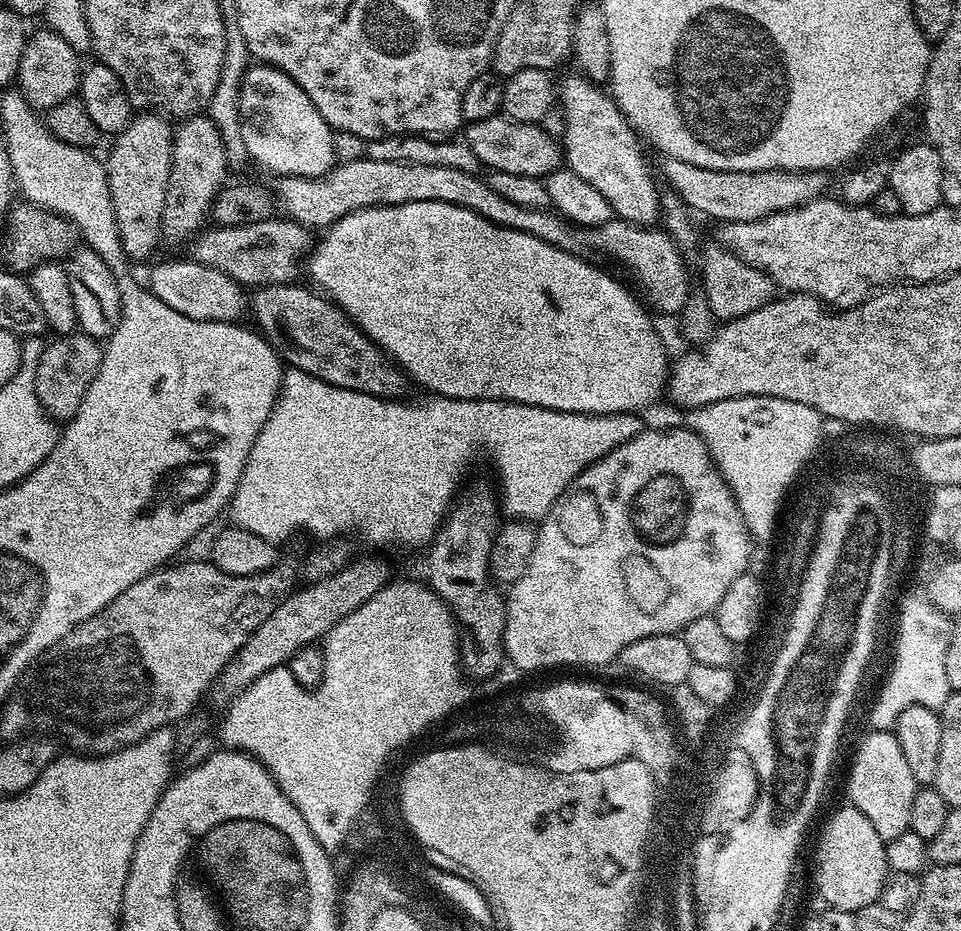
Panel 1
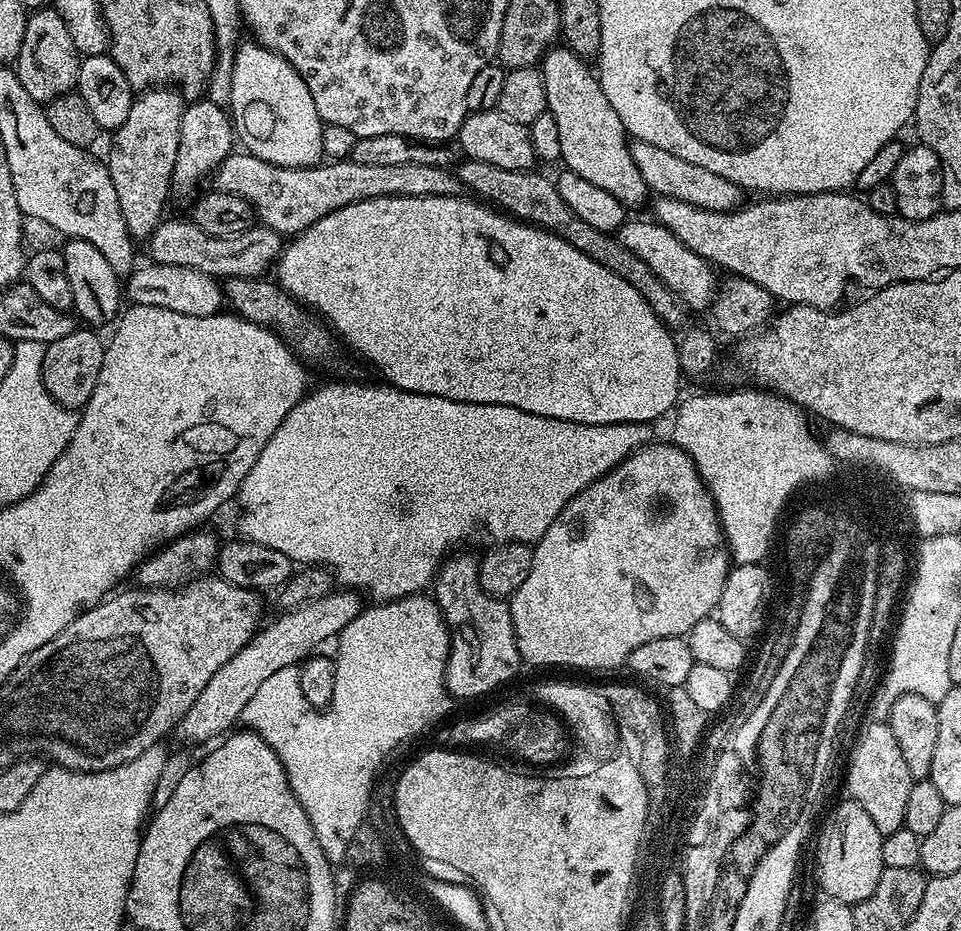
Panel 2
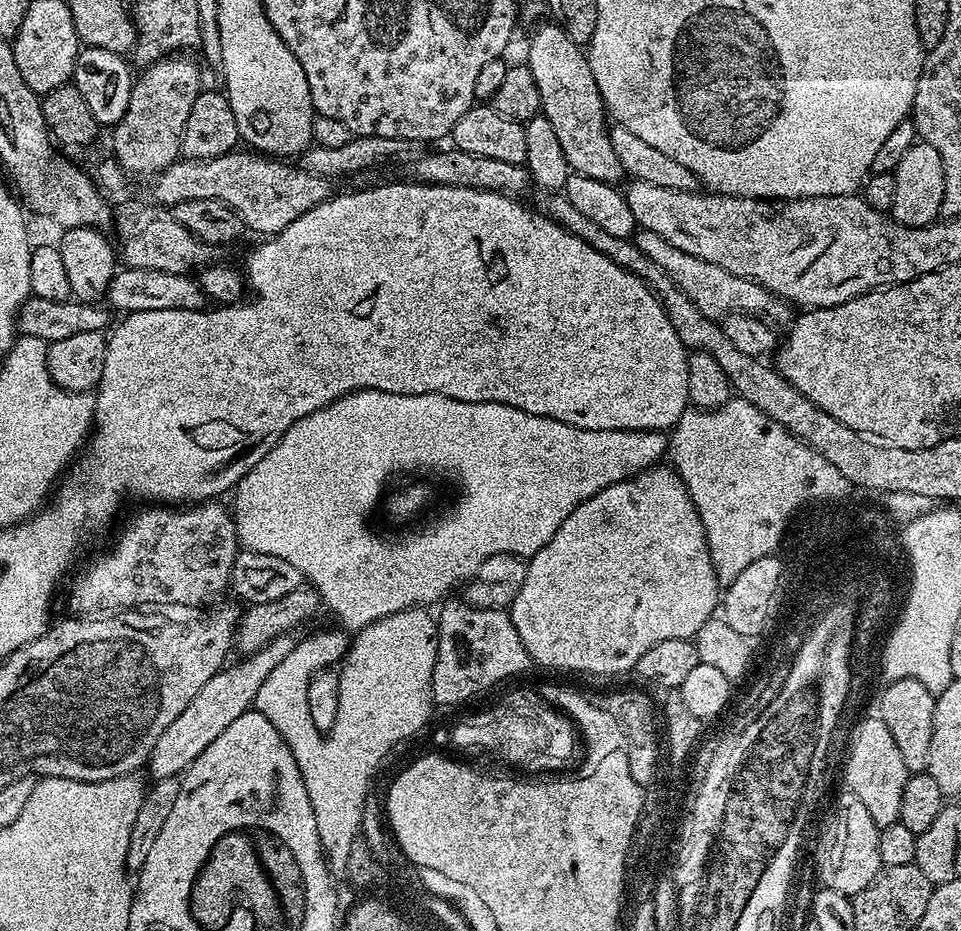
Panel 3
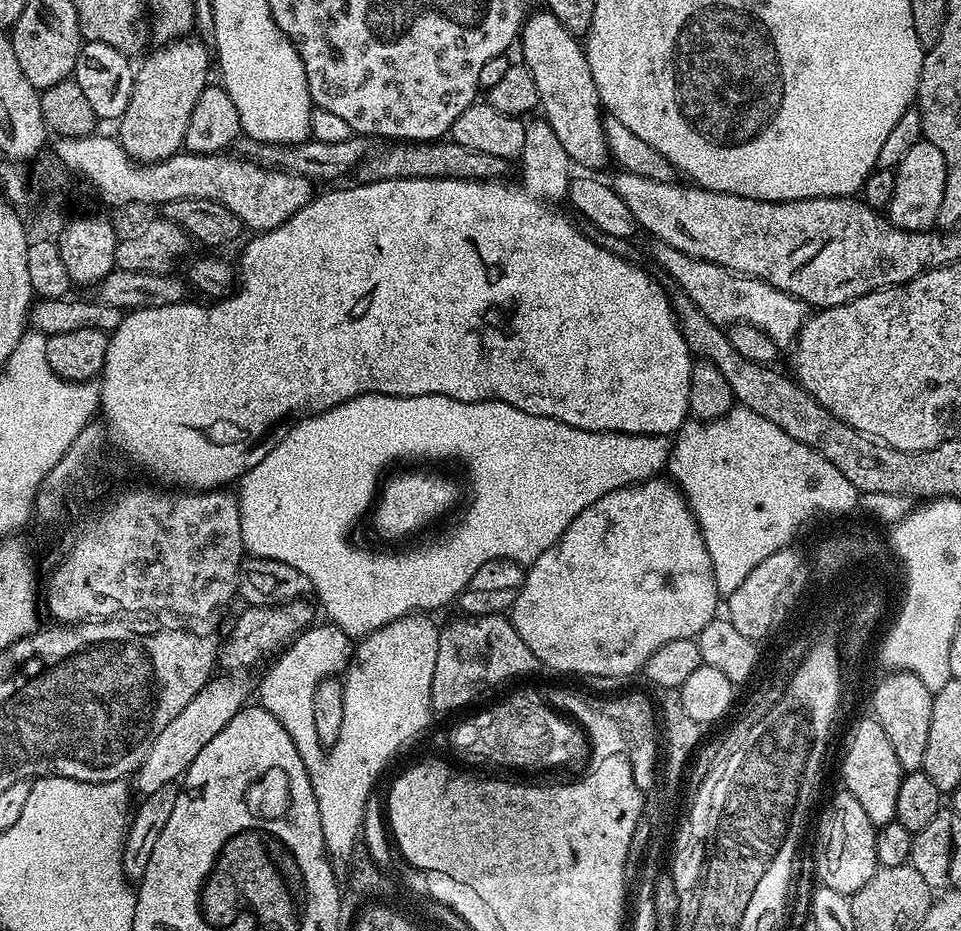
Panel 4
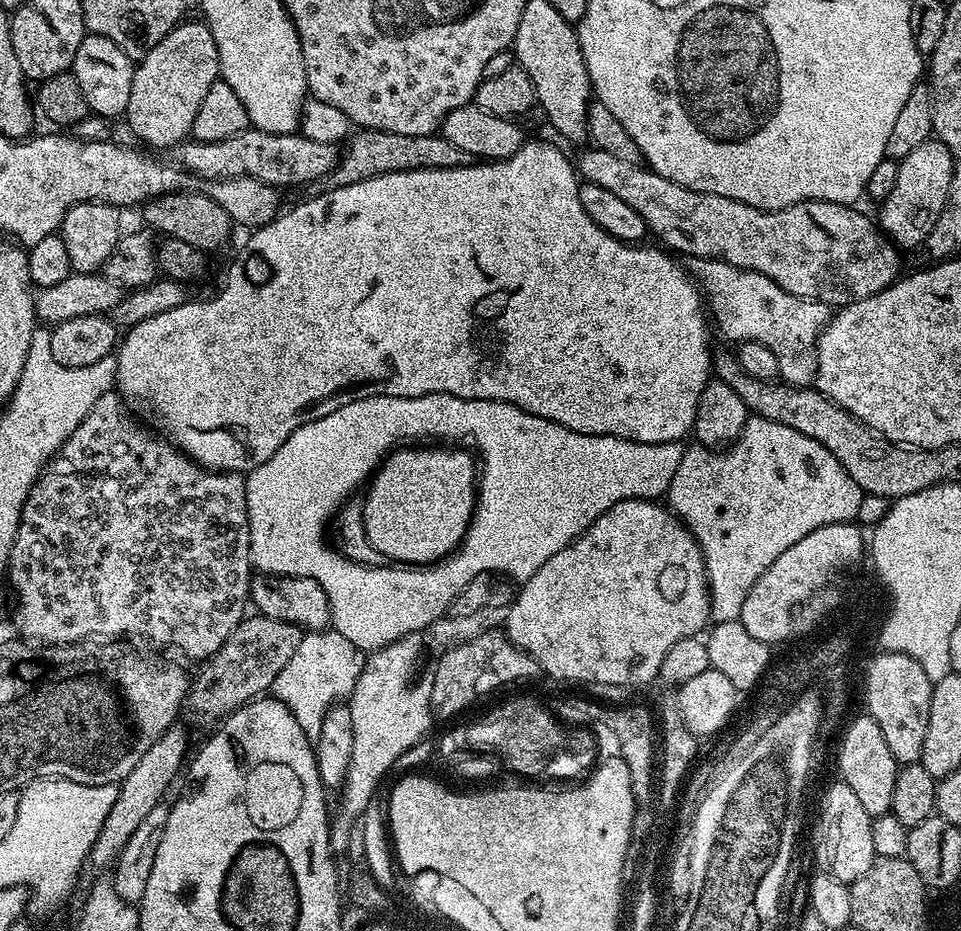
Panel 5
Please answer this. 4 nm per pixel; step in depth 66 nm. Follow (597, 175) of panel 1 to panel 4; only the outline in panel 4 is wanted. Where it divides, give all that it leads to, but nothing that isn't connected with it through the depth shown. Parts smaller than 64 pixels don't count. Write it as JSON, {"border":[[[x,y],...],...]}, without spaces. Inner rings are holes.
{"border":[[[547,10],[533,11],[524,21],[524,27],[518,37],[518,49],[522,55],[522,63],[534,74],[534,86],[538,86],[538,98],[540,99],[539,111],[543,119],[547,120],[550,130],[554,130],[554,138],[557,144],[562,146],[565,157],[576,164],[581,164],[584,170],[600,170],[604,163],[609,163],[608,147],[604,137],[602,123],[602,105],[598,86],[594,86],[594,74],[590,74],[590,62],[585,45],[577,37],[572,35],[554,14]]]}

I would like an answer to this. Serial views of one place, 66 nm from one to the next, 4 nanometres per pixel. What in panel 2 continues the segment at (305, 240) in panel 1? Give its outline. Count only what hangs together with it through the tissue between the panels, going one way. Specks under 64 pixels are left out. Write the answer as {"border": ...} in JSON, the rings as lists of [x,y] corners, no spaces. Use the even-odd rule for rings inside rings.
{"border":[[[161,219],[160,225],[148,235],[147,259],[153,264],[165,264],[166,266],[186,266],[190,270],[198,270],[207,276],[227,278],[250,279],[263,277],[275,265],[282,251],[282,237],[272,228],[257,226],[250,230],[242,230],[242,234],[230,234],[229,236],[215,236],[206,234],[191,219],[168,220]]]}

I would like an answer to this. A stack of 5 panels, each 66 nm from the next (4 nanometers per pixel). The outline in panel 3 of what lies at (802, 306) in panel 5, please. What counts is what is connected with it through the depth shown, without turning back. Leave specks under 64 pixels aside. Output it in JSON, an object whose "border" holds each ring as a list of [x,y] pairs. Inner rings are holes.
{"border":[[[637,231],[634,239],[638,250],[642,250],[650,262],[662,266],[662,270],[666,270],[669,278],[680,287],[682,294],[686,294],[686,298],[690,298],[690,302],[694,302],[694,306],[706,314],[706,318],[720,322],[726,316],[743,314],[749,318],[767,318],[773,325],[787,325],[793,319],[793,309],[765,290],[761,284],[730,274],[730,270],[722,270],[722,266],[714,266],[714,262],[694,258],[694,254],[686,254],[678,250],[678,246],[670,246],[666,238],[658,238],[658,234],[653,232]]]}

